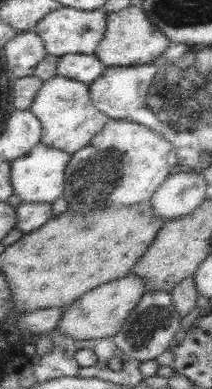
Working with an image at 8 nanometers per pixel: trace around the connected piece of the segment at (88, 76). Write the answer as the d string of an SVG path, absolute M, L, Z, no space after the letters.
M66 54L59 57L55 72L58 77L89 84L102 75L104 68L105 65L95 54Z

